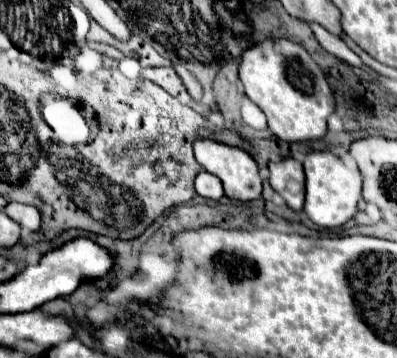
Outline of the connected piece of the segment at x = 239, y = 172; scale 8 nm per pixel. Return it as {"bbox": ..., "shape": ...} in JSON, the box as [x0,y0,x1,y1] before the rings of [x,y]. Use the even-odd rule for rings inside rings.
{"bbox":[194,139,262,201],"shape":[[[200,139],[194,143],[194,155],[196,155],[196,161],[202,165],[204,171],[216,175],[222,181],[226,197],[238,199],[238,201],[254,201],[260,197],[262,179],[258,173],[258,165],[246,151],[242,151],[238,147],[228,147],[224,143],[216,143],[210,139]]]}

